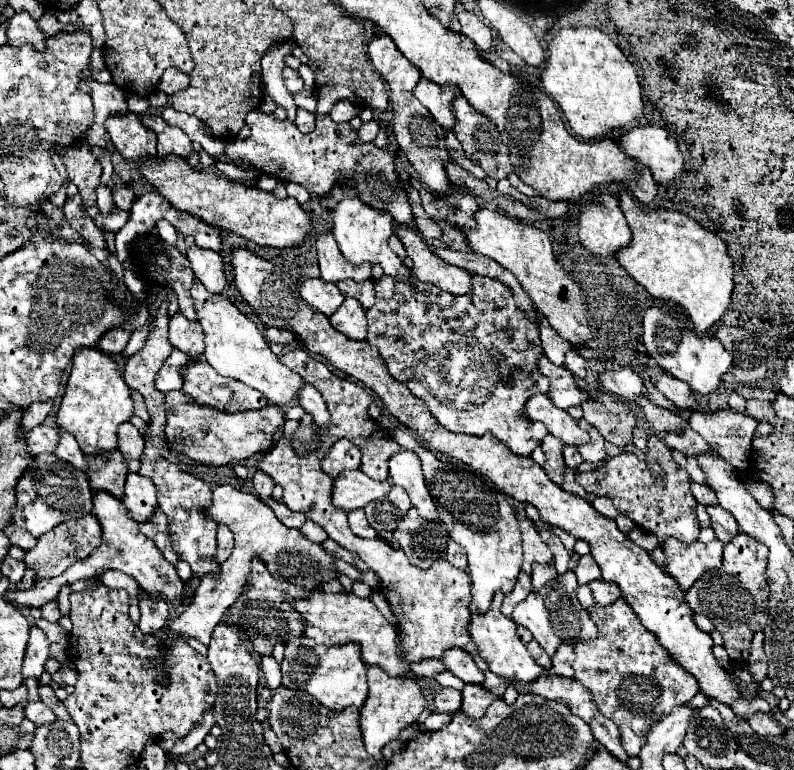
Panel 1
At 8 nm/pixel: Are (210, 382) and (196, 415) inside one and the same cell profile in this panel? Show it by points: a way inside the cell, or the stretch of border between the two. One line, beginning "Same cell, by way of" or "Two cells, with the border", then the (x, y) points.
Two cells, with the border (181, 391), (190, 396), (193, 402), (201, 406), (208, 406), (213, 408), (213, 410), (228, 413), (260, 410), (261, 408), (266, 408), (269, 404)

